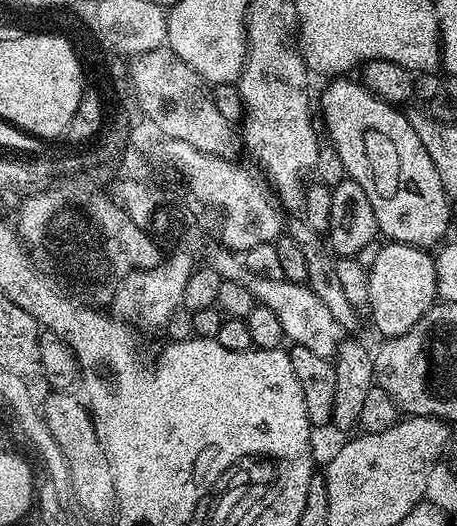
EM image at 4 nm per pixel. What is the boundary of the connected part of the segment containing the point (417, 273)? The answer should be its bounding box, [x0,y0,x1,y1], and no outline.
[369,243,438,337]

